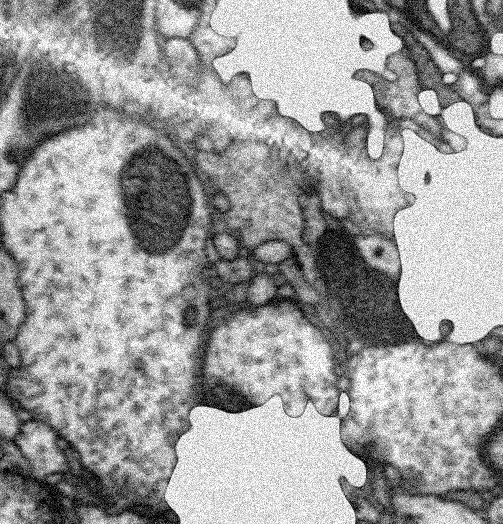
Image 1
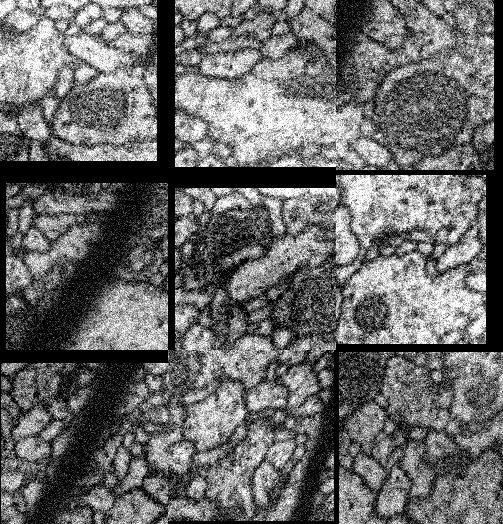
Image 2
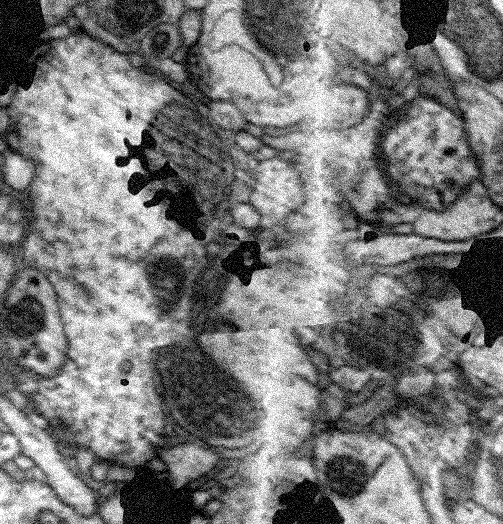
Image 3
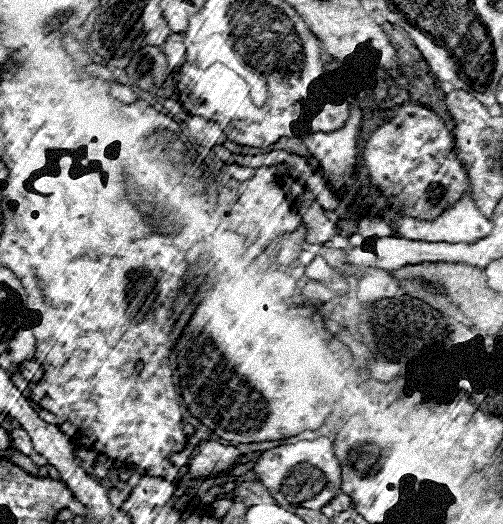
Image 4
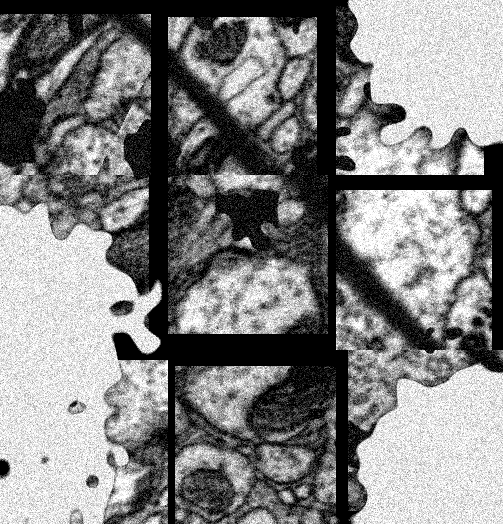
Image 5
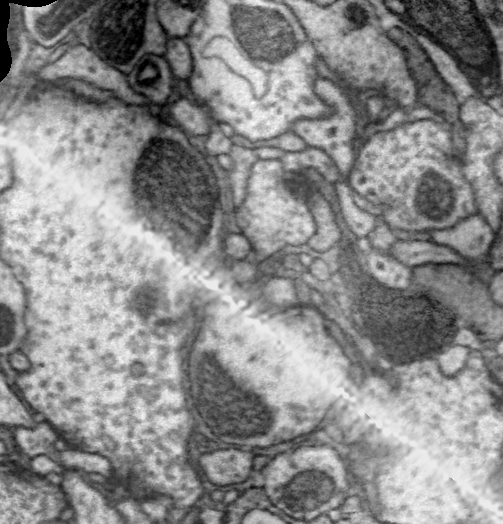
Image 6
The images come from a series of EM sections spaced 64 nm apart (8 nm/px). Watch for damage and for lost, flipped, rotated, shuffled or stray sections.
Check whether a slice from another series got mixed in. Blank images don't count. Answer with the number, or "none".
2

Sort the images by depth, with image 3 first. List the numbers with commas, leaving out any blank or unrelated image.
3, 4, 6, 5, 1

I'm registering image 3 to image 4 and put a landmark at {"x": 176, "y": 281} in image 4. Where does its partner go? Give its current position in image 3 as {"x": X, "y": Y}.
{"x": 205, "y": 276}

